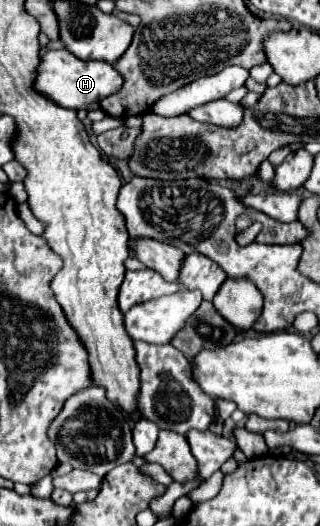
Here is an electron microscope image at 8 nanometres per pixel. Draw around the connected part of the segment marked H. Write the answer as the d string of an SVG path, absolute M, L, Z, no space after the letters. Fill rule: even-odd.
M51 50L41 58L35 78L37 90L45 92L47 98L53 98L55 104L63 108L91 108L97 106L103 98L115 94L123 86L123 78L115 70L113 64L105 64L103 60L79 60L69 50Z

